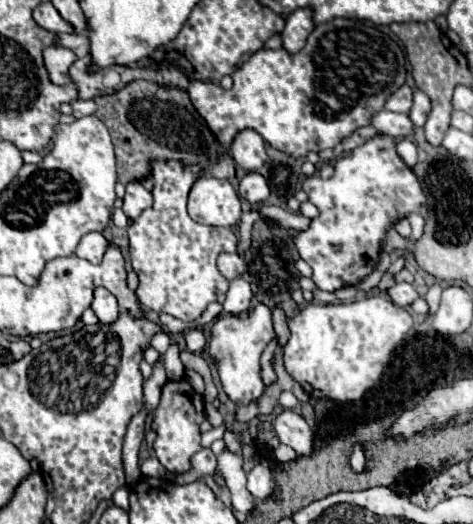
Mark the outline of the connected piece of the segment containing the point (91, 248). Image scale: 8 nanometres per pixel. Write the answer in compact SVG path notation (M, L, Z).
M88 232L86 236L82 236L74 254L78 258L90 260L92 264L98 264L102 260L106 248L108 248L108 240L100 232Z

